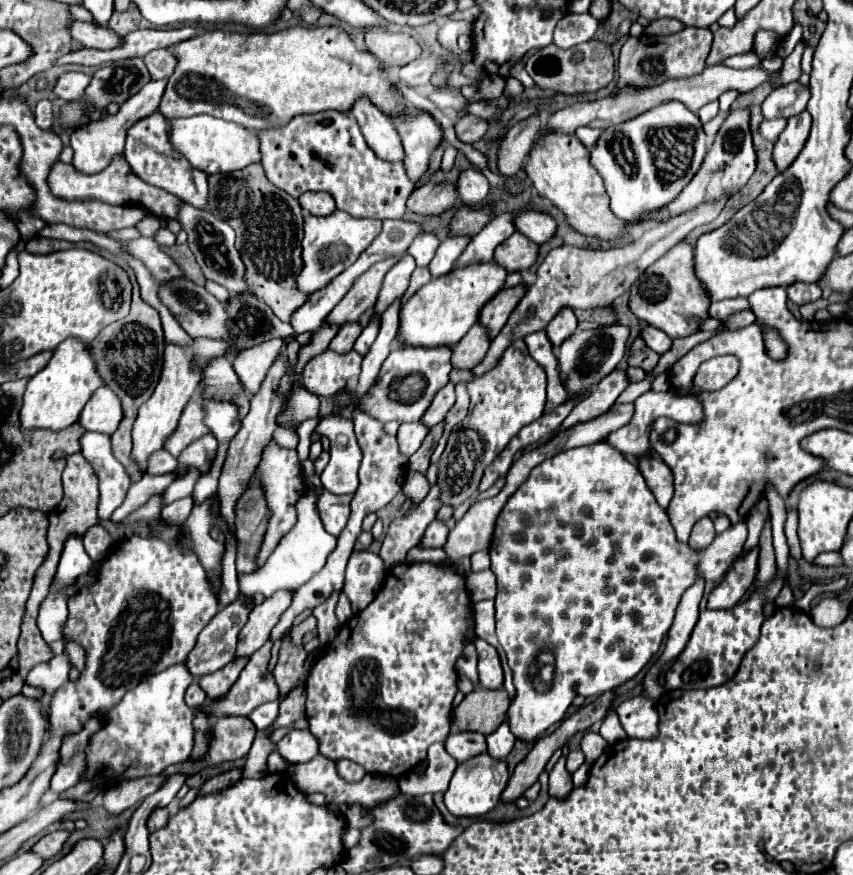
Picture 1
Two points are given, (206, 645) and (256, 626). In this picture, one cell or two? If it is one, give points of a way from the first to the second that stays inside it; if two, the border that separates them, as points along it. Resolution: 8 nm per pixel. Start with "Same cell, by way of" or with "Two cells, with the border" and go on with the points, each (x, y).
Two cells, with the border (236, 657), (238, 635), (239, 632), (243, 629), (243, 626), (245, 626), (245, 624), (247, 623), (248, 617), (250, 616), (252, 610), (252, 606)

